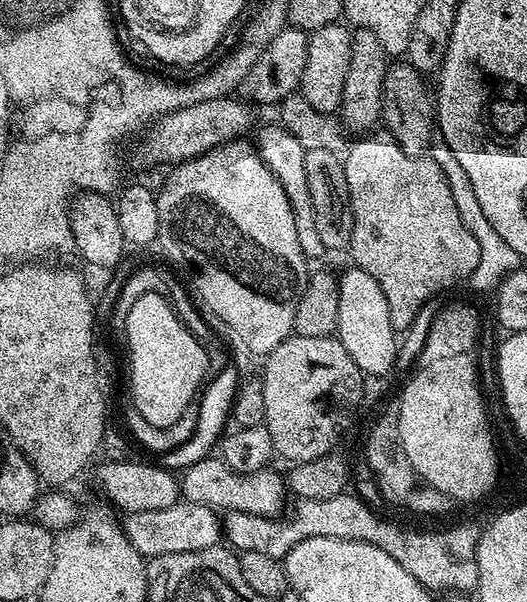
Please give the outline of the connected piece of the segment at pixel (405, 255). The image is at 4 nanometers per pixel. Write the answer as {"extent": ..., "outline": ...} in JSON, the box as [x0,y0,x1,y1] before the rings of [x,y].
{"extent":[344,136,480,332],"outline":[[[372,136],[361,137],[364,138],[361,142],[354,143],[344,158],[346,188],[350,192],[350,208],[354,216],[350,255],[359,269],[370,272],[370,276],[378,280],[378,288],[382,288],[382,296],[386,296],[386,308],[390,308],[390,324],[397,332],[404,332],[415,324],[420,309],[435,294],[471,279],[474,268],[478,268],[480,249],[478,240],[474,240],[470,228],[466,228],[462,216],[458,216],[442,168],[438,168],[430,156],[415,158],[402,152],[393,138],[368,137]]]}

